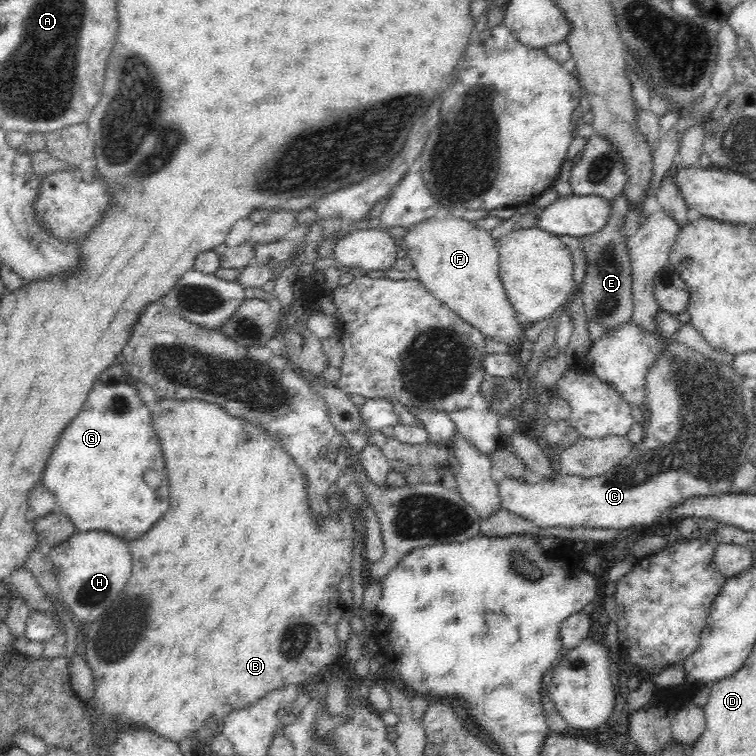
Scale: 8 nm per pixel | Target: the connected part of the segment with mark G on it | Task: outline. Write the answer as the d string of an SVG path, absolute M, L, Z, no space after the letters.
M99 379L94 383L92 391L88 394L87 400L82 405L80 414L66 426L66 430L62 432L58 444L54 446L54 454L50 456L43 470L41 481L44 487L54 494L56 505L60 506L61 512L64 513L77 528L77 531L105 531L106 533L114 534L120 539L134 540L138 538L140 534L144 534L158 518L162 518L162 512L168 510L168 494L170 494L170 486L168 486L168 471L165 463L165 456L162 452L161 442L156 434L152 414L149 411L149 407L140 398L137 388L134 384L126 383L124 379L121 379L115 383L103 383Z

